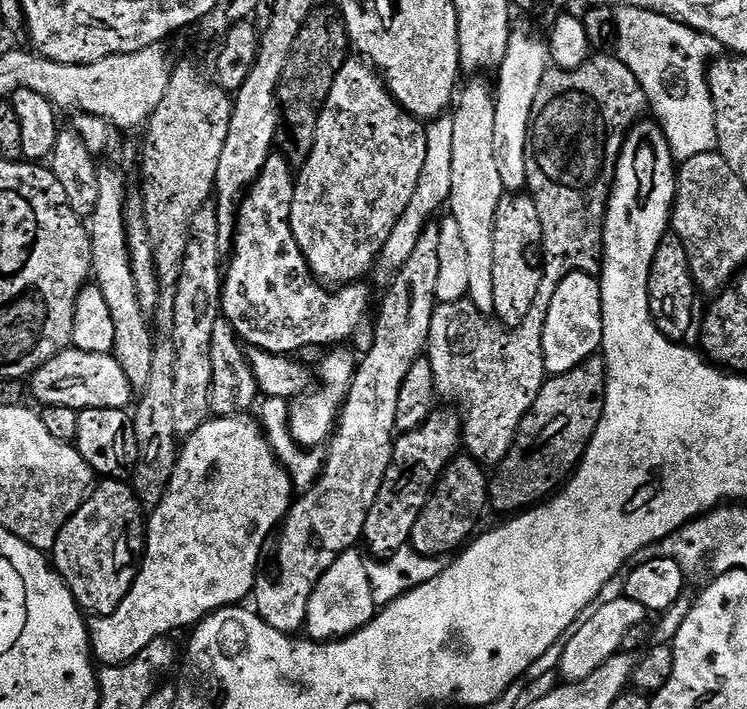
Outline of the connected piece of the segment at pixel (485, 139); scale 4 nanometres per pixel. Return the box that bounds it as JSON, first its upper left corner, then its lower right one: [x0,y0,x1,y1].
[447,79,506,317]

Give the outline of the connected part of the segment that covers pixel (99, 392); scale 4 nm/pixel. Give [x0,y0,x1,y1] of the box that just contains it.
[30,346,134,410]

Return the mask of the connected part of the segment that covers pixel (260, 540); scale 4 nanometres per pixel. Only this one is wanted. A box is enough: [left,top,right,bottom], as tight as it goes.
[88,414,294,668]

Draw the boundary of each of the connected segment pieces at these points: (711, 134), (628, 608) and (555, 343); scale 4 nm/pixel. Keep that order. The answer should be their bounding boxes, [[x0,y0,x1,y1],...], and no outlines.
[[615,8,721,162],[559,594,646,682],[542,271,603,376]]

